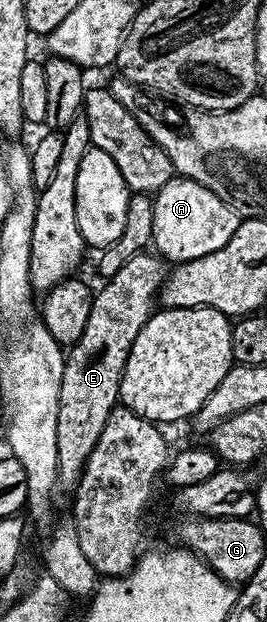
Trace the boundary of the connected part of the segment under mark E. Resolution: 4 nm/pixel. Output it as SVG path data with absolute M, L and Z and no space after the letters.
M156 252L136 253L105 286L93 294L91 315L87 315L87 327L77 342L68 346L63 383L59 387L59 415L55 423L55 451L57 452L57 483L63 490L77 488L83 475L83 467L107 427L107 419L118 408L121 396L121 380L127 363L127 355L143 327L155 312L161 284L167 276L167 265Z

